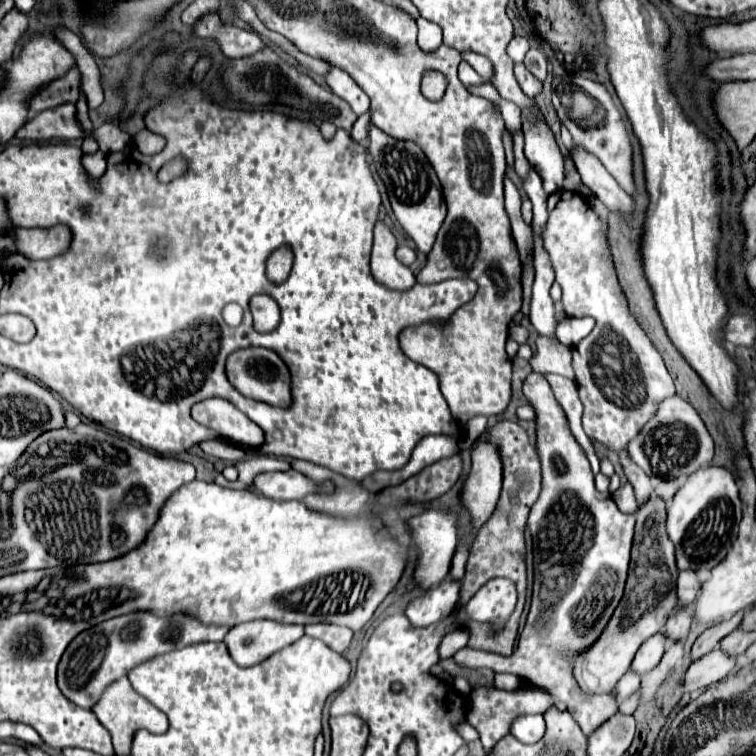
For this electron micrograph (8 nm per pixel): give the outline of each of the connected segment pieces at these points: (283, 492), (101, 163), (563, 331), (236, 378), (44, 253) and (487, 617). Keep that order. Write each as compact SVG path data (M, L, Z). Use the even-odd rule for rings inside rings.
M295 469L283 473L261 473L255 477L255 487L267 497L275 497L275 501L303 499L307 493L319 489L311 479Z
M97 151L93 155L83 155L81 163L83 163L85 171L89 173L89 177L93 177L93 179L99 179L105 173L105 167L107 167L105 153L101 153L101 151Z
M567 317L563 319L563 323L559 323L557 337L565 345L577 345L581 339L585 339L591 333L593 325L595 325L593 317L579 317L579 319Z
M247 347L241 351L235 351L227 357L227 377L235 389L241 391L241 395L263 401L273 407L287 409L291 407L291 375L283 359L265 347Z
M53 225L49 229L17 227L17 249L27 259L53 259L67 253L71 247L71 229Z
M491 579L489 585L483 585L469 603L465 605L465 615L471 621L491 621L495 625L503 625L515 607L515 585L507 579Z

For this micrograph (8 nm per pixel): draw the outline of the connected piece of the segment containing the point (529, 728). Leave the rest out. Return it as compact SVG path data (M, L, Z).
M519 715L511 723L511 733L517 735L521 743L535 743L541 741L545 735L545 721L543 715Z

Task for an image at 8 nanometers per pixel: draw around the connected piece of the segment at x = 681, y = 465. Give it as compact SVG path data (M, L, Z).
M669 397L659 405L657 415L643 427L643 433L627 447L629 459L639 465L649 477L671 481L677 477L689 477L697 469L703 469L713 459L713 439L699 417L699 413L681 397Z

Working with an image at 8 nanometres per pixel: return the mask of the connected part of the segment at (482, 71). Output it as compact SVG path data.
M461 53L461 59L467 61L485 81L491 79L491 61L487 61L487 57L483 55L477 55L477 53Z

